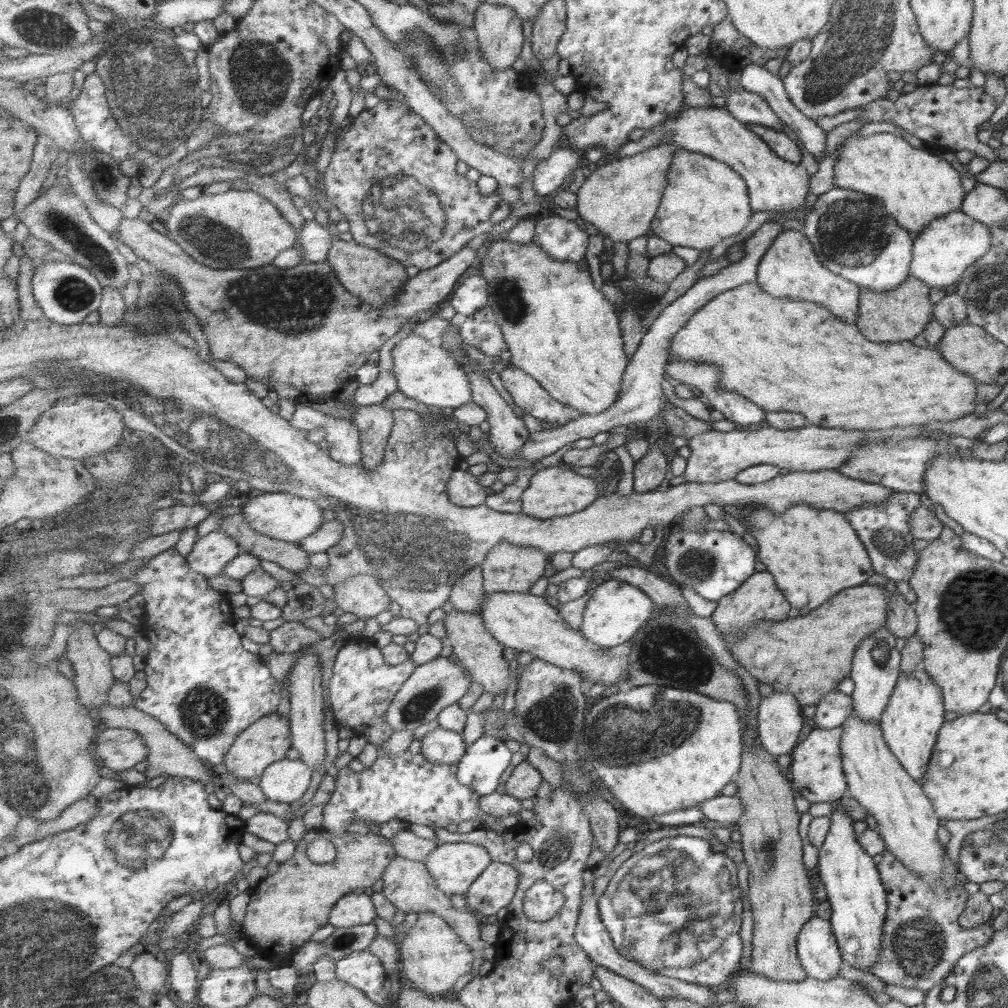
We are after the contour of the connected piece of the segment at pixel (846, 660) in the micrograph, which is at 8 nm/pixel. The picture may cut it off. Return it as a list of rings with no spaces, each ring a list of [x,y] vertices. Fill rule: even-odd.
[[[863,583],[836,592],[805,616],[753,624],[743,630],[737,642],[731,636],[721,638],[727,651],[759,684],[767,684],[775,692],[791,694],[802,708],[817,704],[821,696],[835,692],[837,684],[849,678],[857,644],[884,626],[887,603],[886,590]]]

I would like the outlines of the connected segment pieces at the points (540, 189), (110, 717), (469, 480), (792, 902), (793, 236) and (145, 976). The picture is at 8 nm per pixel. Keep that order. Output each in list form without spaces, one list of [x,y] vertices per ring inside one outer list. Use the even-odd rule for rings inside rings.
[[[568,145],[561,146],[560,149],[556,149],[550,154],[546,160],[542,160],[539,163],[539,166],[536,166],[533,171],[533,186],[537,195],[549,197],[577,170],[582,166],[591,166],[587,159],[583,156],[582,153],[578,153],[573,148],[569,148]]]
[[[109,705],[106,706],[103,712],[95,713],[95,715],[98,721],[102,719],[101,724],[105,726],[129,728],[142,736],[142,739],[149,747],[149,766],[145,772],[147,779],[150,780],[167,775],[189,778],[193,781],[207,784],[207,782],[212,782],[215,778],[210,766],[203,762],[190,746],[187,746],[176,734],[167,730],[164,724],[161,724],[150,714],[138,710],[136,707],[121,710],[117,706]]]
[[[456,470],[447,483],[450,501],[457,506],[481,506],[486,504],[487,490],[479,482],[477,476],[465,470]]]
[[[743,743],[743,751],[741,752],[741,768],[740,771],[737,772],[734,781],[735,786],[737,787],[737,791],[734,795],[741,801],[742,804],[742,815],[736,820],[734,828],[738,829],[739,831],[739,842],[741,845],[740,850],[743,853],[744,864],[747,866],[748,901],[749,905],[751,906],[753,921],[751,937],[751,963],[749,963],[749,968],[747,968],[747,970],[755,973],[756,975],[764,976],[765,978],[768,978],[772,981],[797,982],[803,980],[807,976],[796,957],[796,936],[800,931],[801,925],[804,922],[807,922],[809,917],[813,916],[816,904],[813,897],[812,884],[807,878],[806,870],[804,869],[801,861],[801,839],[799,839],[799,834],[797,833],[799,814],[793,805],[793,797],[795,792],[788,783],[788,779],[779,772],[775,758],[771,754],[765,752],[759,743]]]
[[[783,229],[780,231],[761,255],[754,282],[763,292],[770,294],[773,298],[787,296],[791,300],[805,300],[833,312],[833,316],[839,318],[841,322],[847,322],[847,324],[856,322],[859,288],[849,283],[849,280],[821,266],[801,230]]]
[[[134,945],[129,950],[125,950],[113,964],[125,969],[130,968],[136,981],[145,992],[159,991],[170,994],[165,988],[167,976],[169,976],[168,961],[160,962],[157,960],[155,950],[149,948],[136,957],[132,948],[134,948]]]

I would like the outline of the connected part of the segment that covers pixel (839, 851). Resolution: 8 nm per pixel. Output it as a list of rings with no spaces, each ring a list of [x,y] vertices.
[[[833,802],[829,830],[818,848],[816,874],[825,889],[830,907],[830,929],[844,964],[867,972],[876,963],[886,913],[885,889],[876,865],[856,841],[852,818]]]

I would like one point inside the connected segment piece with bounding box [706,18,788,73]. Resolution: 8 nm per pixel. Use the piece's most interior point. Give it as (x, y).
(730, 49)

